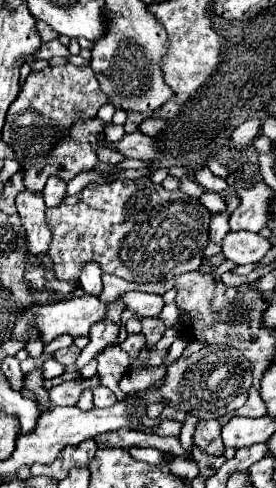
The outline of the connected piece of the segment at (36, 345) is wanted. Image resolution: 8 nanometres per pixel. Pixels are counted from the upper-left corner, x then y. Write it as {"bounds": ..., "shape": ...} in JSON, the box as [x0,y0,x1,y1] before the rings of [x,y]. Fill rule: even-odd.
{"bounds":[25,329,43,359],"shape":[[[31,329],[31,337],[29,337],[29,341],[27,341],[25,347],[29,349],[29,353],[31,353],[33,359],[37,359],[43,353],[43,341],[39,339],[39,335],[37,335],[35,329]]]}

